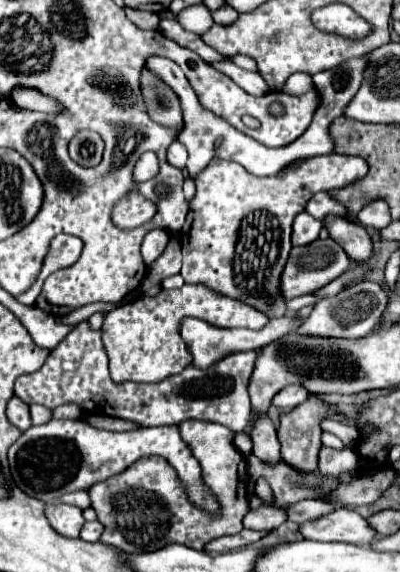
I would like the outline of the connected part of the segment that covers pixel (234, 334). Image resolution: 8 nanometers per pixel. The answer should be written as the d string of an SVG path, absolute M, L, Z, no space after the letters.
M285 315L279 319L269 319L267 327L263 327L261 331L247 331L247 329L217 329L217 327L211 327L209 323L203 323L201 319L183 319L181 335L183 335L185 343L191 347L193 365L199 369L209 369L215 363L219 363L219 359L225 359L231 353L259 351L261 347L267 347L269 343L281 339L289 331L295 331L299 327L299 323L301 321L297 321L293 315Z

